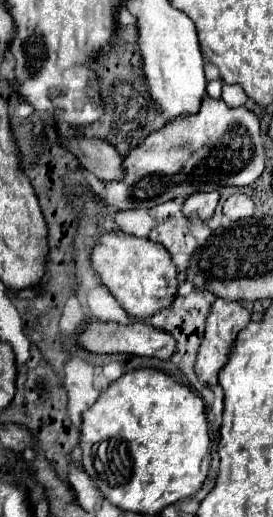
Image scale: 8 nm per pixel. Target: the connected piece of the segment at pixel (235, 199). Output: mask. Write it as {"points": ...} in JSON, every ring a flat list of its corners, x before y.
{"points":[[233,194,223,204,223,214,231,220,241,220,253,216,253,200,247,194]]}

